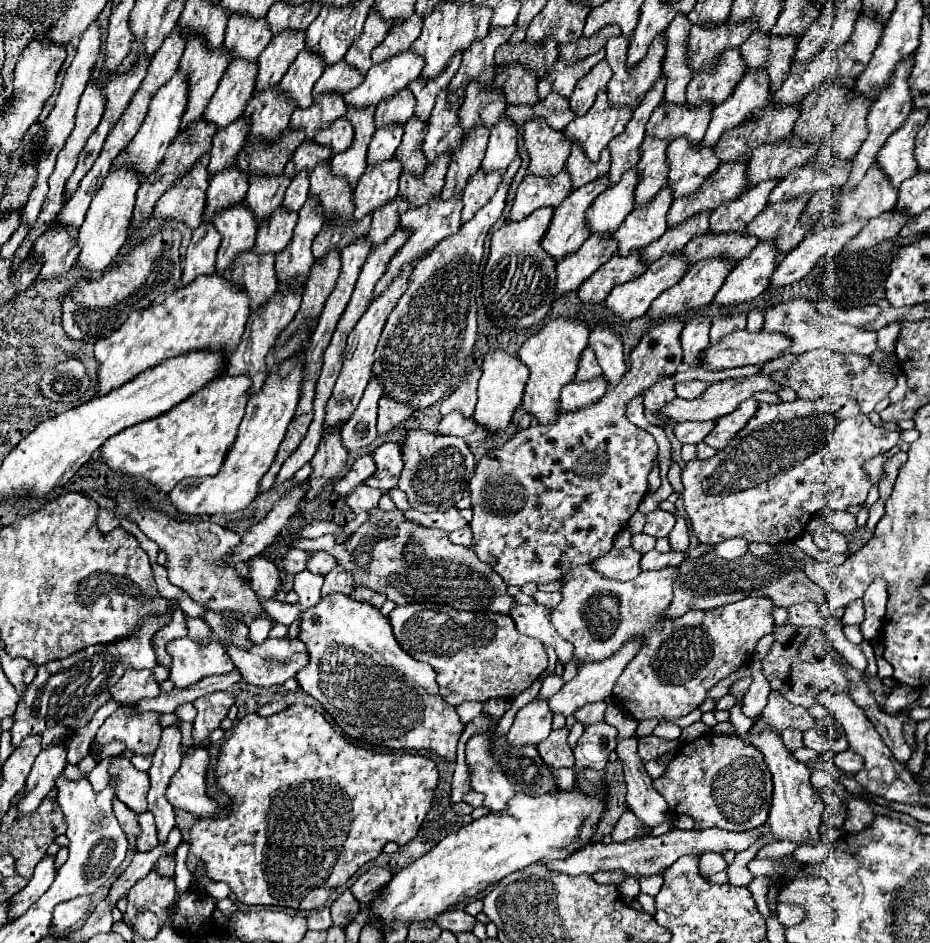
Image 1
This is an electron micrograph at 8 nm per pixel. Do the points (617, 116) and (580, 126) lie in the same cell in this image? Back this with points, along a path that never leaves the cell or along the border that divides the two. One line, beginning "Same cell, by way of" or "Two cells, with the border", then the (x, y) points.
Same cell, by way of (600, 128)

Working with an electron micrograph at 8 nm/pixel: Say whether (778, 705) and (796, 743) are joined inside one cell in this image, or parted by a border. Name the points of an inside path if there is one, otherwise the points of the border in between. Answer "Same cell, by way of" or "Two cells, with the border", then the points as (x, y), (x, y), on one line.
Two cells, with the border (781, 736), (781, 733), (783, 731), (786, 731), (790, 728), (803, 732)

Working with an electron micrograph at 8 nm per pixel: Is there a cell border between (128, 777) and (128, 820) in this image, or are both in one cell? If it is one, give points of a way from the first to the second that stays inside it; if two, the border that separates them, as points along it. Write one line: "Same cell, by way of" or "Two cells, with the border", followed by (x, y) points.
Two cells, with the border (116, 798), (119, 798), (123, 803), (125, 803), (125, 805), (127, 805), (127, 807), (129, 807), (129, 809), (132, 809), (138, 816)

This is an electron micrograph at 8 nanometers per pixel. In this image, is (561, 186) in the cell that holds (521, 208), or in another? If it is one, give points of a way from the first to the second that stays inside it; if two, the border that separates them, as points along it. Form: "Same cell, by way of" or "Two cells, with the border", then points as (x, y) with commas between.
Same cell, by way of (556, 191)

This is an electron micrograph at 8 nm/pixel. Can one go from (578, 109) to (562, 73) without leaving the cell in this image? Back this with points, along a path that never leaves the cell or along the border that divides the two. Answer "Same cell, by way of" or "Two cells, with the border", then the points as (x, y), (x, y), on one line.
Two cells, with the border (569, 100), (577, 83), (599, 61), (605, 58)

